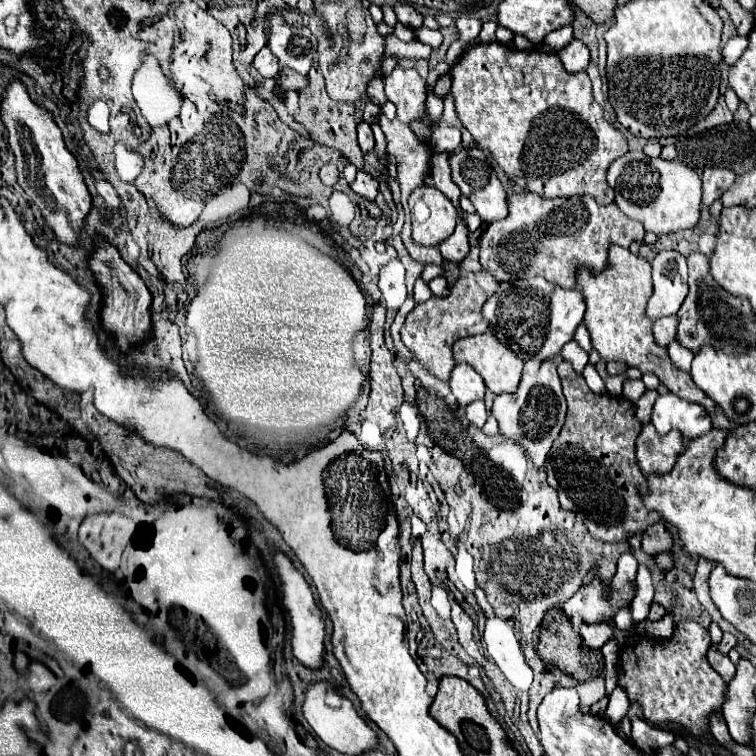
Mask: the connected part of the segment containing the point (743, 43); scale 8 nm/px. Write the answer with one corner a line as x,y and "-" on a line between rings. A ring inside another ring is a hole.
741,35
731,37
731,39
725,43
725,47
723,47
723,61
725,61
727,65
735,65
737,59
739,59
739,57
743,55
743,51
747,49
747,45
749,45
749,39
747,39
747,37
741,37

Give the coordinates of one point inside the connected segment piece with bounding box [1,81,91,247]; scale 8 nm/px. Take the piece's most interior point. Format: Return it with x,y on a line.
48,173

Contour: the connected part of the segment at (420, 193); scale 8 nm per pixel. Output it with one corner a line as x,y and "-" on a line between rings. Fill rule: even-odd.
419,185
409,195
413,241
419,245
437,245
445,241
457,221
455,205
435,187

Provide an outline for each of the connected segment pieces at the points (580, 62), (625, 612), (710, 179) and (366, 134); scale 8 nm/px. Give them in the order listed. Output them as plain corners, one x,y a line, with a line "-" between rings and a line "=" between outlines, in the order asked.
575,39
571,45
567,45
563,51
555,53
555,55
561,59
563,67
565,67
569,73
583,71
583,69
587,69
587,65
589,65
589,49
587,49
581,41
577,41
577,39
=
625,605
623,609
619,609
619,613
615,613
613,623
615,623
621,631
625,631
625,629
633,627
633,623
631,623
631,609
629,609
629,605
=
707,167
703,171
703,205
711,205
715,199
719,199
735,181
735,173
729,169
717,169
=
361,121
357,125
357,133
359,133
359,147
363,153
369,153
373,151
373,145
375,145
375,139
373,139
373,131
371,131
371,125
367,121

